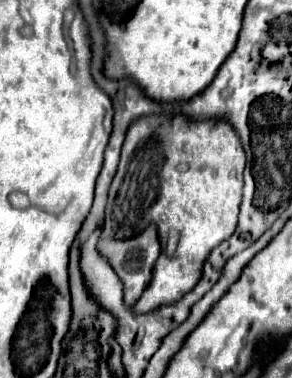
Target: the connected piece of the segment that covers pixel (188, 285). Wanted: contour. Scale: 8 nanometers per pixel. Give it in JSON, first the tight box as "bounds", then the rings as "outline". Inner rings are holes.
{"bounds":[102,114,246,312],"outline":[[[150,114],[130,122],[122,144],[120,164],[110,186],[110,198],[106,206],[106,226],[102,230],[102,238],[122,240],[134,236],[134,222],[156,222],[160,238],[166,238],[168,230],[172,228],[180,232],[180,242],[174,256],[164,256],[162,250],[162,256],[154,266],[154,278],[134,306],[138,308],[138,312],[152,312],[154,308],[158,308],[158,304],[180,300],[186,292],[190,292],[196,286],[196,282],[202,276],[202,266],[212,248],[216,248],[222,240],[226,240],[238,224],[244,164],[246,154],[240,136],[222,118],[190,122],[184,116],[166,118],[160,114]]]}

